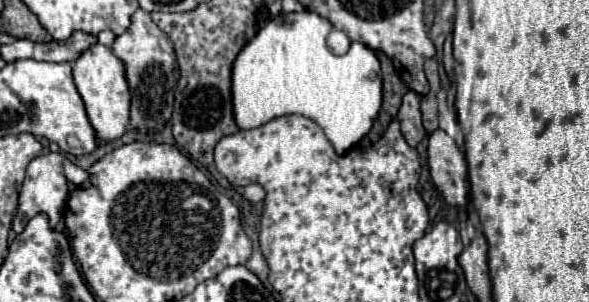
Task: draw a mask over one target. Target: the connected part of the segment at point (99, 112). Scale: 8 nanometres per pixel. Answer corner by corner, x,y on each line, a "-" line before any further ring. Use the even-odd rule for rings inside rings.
96,44
88,48
74,64
72,64
72,76
74,84
84,100
84,108
88,114
88,120
94,128
96,140
100,146
110,144
126,132
128,126
128,110
130,110
130,92
128,82
124,76
122,62
112,54
112,50
104,44

